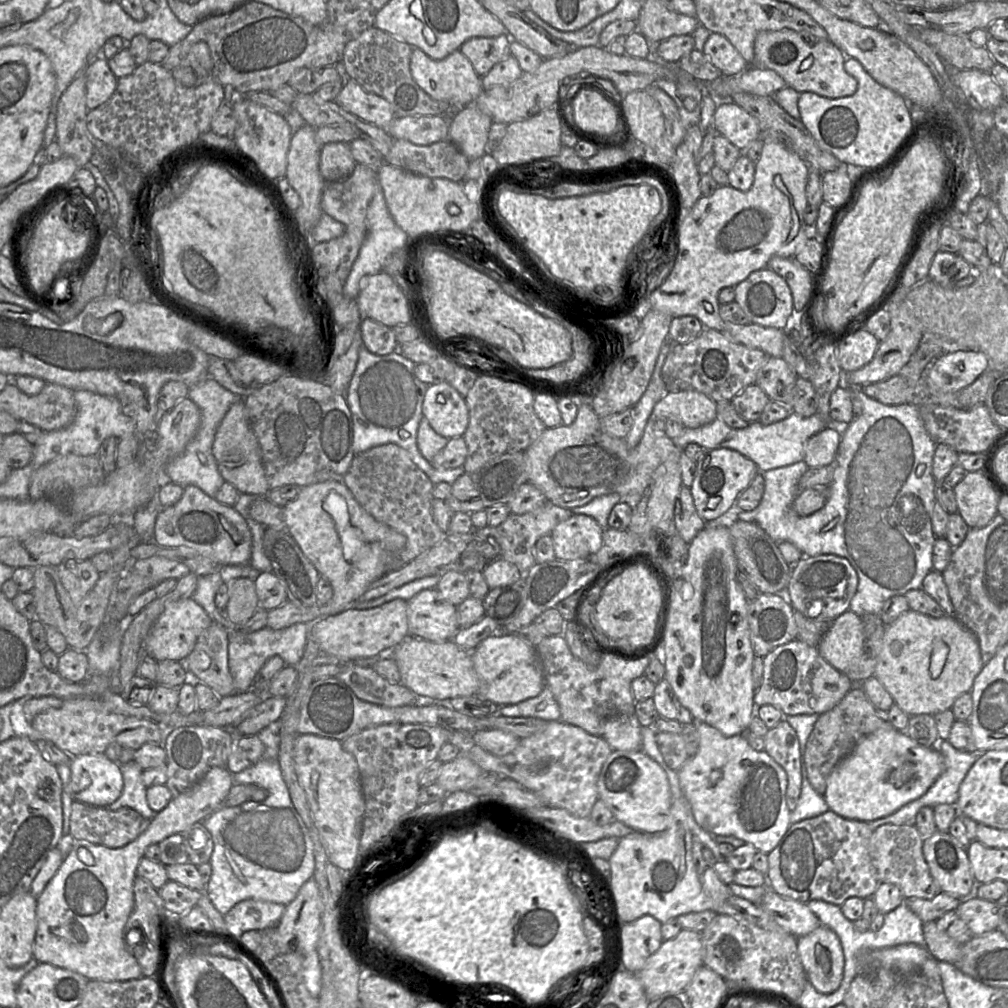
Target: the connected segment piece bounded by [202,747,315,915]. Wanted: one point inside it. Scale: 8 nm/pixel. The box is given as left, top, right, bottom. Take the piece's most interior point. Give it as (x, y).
(262, 850)

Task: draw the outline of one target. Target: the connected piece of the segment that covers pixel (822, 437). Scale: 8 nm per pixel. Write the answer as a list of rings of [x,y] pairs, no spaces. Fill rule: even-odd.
[[[826,427],[806,442],[804,462],[809,468],[831,464],[836,456],[841,434],[832,427]]]

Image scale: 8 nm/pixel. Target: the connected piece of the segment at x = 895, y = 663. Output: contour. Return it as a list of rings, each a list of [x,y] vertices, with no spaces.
[[[911,609],[902,613],[893,623],[885,625],[882,648],[877,659],[874,676],[891,695],[894,703],[907,715],[936,715],[951,709],[955,700],[971,692],[974,679],[982,670],[979,643],[954,616],[934,618]]]

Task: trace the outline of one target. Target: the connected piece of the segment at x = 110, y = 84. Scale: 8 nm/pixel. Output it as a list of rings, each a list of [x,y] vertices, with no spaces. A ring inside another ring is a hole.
[[[102,55],[95,57],[85,68],[86,106],[92,110],[105,103],[117,87],[117,78],[111,71],[108,60]]]

